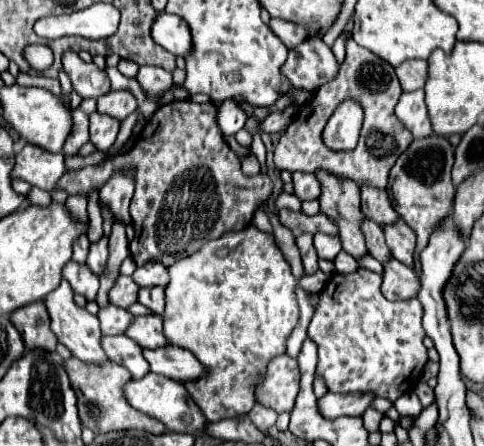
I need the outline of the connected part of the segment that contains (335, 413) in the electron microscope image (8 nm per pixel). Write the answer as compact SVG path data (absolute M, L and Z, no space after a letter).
M328 392L324 398L318 400L318 406L326 418L362 416L364 410L372 406L374 398L376 398L374 392L348 392L348 394Z

